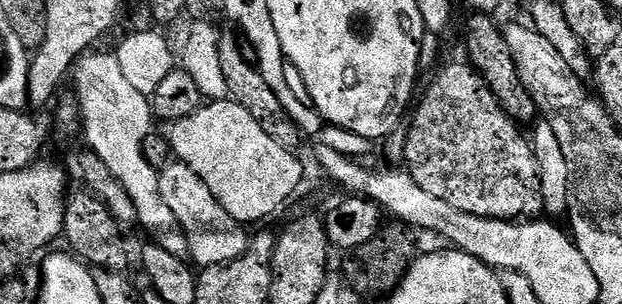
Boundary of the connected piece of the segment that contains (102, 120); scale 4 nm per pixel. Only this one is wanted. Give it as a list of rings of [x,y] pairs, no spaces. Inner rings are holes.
[[[90,50],[78,57],[73,69],[74,88],[80,113],[81,127],[86,127],[89,151],[95,152],[129,192],[138,211],[137,223],[142,224],[149,239],[168,254],[189,257],[188,238],[176,222],[176,214],[168,210],[168,202],[160,194],[159,169],[148,166],[142,153],[144,138],[152,130],[152,109],[149,99],[124,78],[120,62],[110,52]]]

